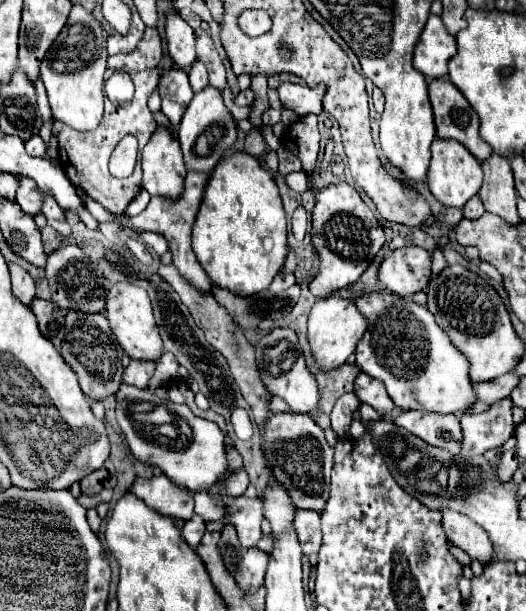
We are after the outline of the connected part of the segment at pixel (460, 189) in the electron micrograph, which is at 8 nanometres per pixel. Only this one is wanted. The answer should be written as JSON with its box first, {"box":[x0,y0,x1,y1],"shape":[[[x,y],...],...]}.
{"box":[427,137,483,207],"shape":[[[435,137],[431,145],[431,167],[427,175],[429,191],[435,195],[435,199],[447,207],[463,207],[473,195],[477,195],[481,183],[483,183],[483,171],[481,163],[455,139],[439,139]]]}

